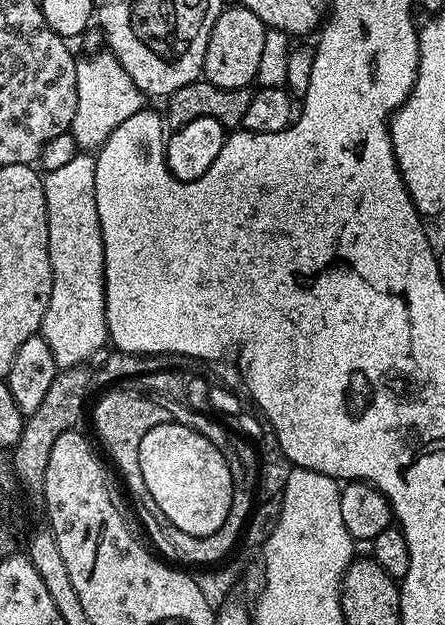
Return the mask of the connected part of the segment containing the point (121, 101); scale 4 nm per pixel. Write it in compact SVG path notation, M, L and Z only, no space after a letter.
M100 50L77 60L76 112L70 135L78 147L91 152L101 147L121 122L144 109L147 98L124 70L122 63L108 50Z

